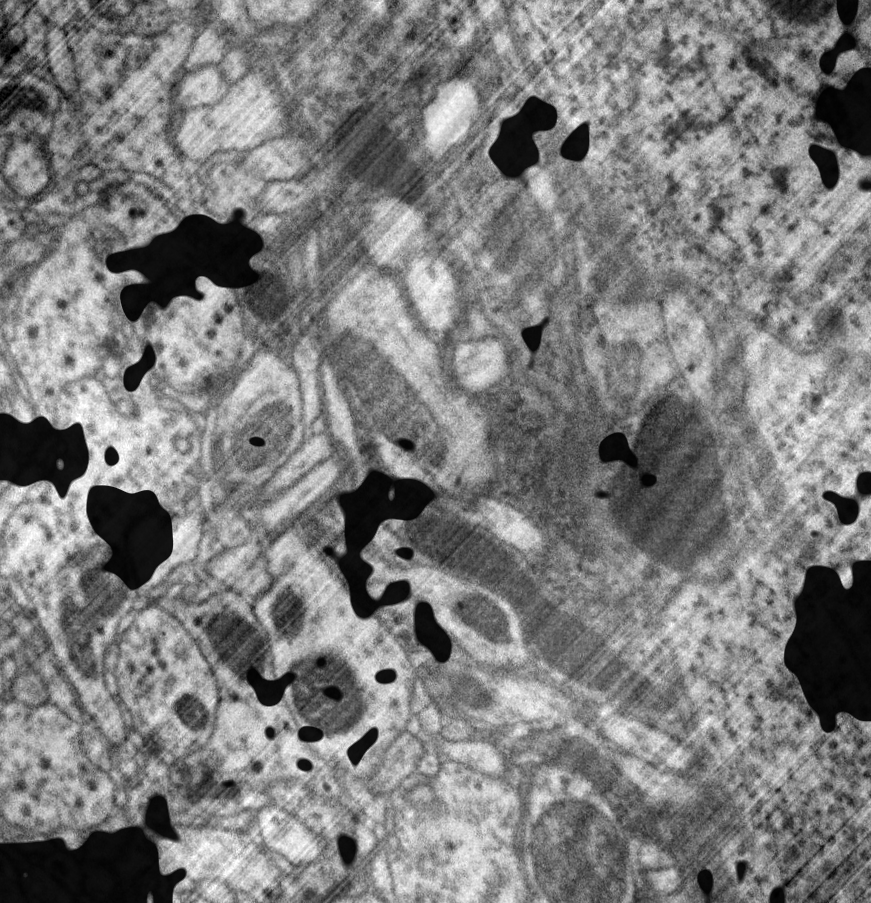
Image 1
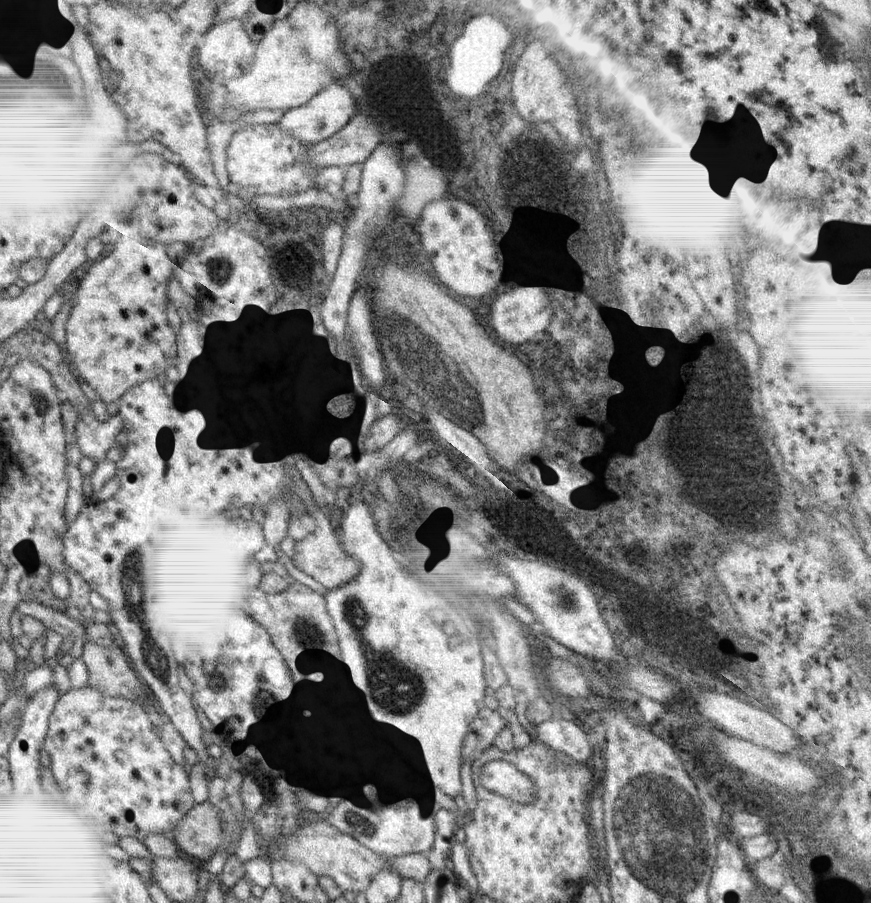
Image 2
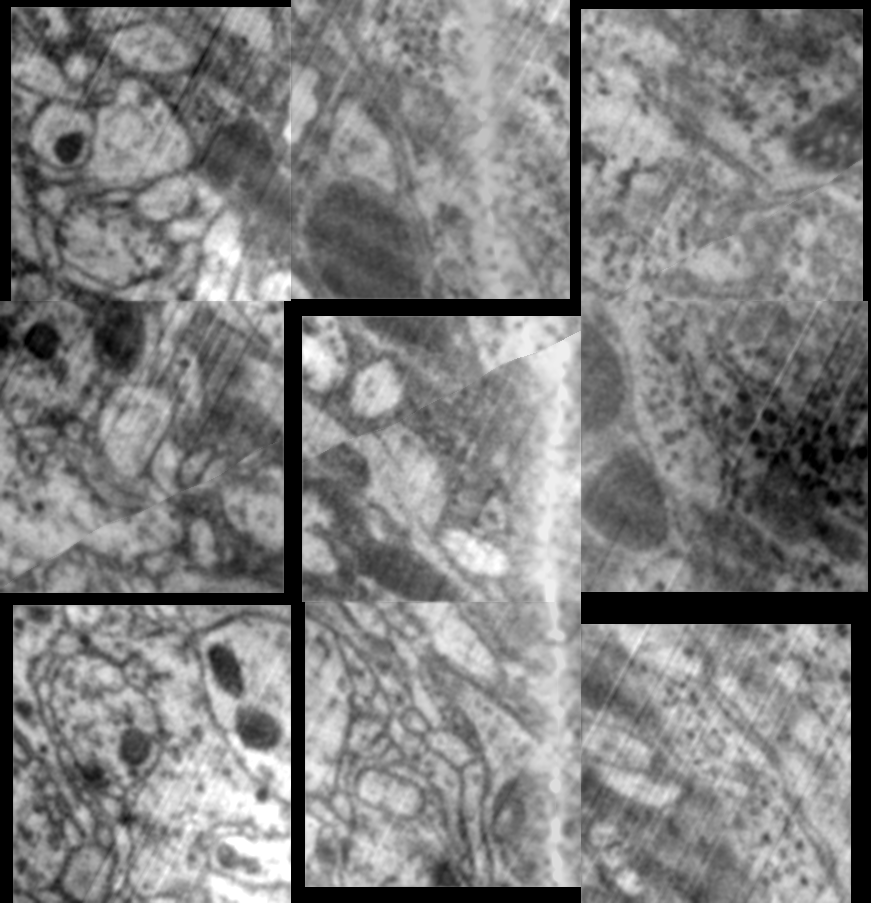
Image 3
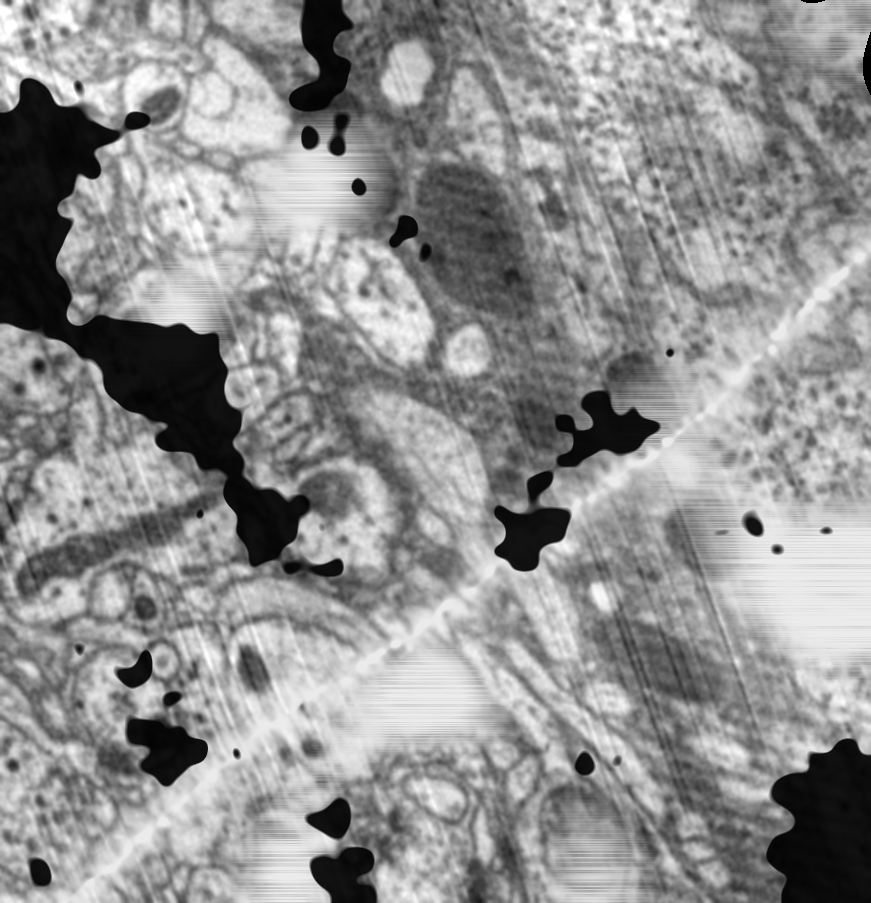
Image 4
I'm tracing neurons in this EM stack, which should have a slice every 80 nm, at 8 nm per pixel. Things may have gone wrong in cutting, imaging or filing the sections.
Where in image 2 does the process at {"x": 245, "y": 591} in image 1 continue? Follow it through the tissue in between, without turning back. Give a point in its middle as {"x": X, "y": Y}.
{"x": 321, "y": 557}

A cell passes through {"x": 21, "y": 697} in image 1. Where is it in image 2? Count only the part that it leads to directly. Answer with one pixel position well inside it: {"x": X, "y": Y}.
{"x": 111, "y": 674}

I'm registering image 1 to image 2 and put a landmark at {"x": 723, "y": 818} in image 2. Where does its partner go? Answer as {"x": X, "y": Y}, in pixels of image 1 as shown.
{"x": 644, "y": 848}

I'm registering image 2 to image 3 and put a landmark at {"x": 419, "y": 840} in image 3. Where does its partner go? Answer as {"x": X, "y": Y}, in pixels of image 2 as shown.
{"x": 542, "y": 832}

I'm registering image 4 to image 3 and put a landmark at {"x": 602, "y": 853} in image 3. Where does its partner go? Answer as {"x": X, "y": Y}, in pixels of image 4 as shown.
{"x": 676, "y": 847}

